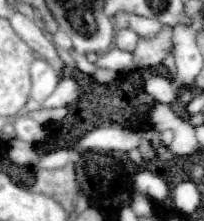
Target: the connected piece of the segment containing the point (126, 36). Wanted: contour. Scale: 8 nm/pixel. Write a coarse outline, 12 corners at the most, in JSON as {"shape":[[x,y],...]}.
{"shape":[[119,30],[115,48],[133,52],[137,34],[131,30]]}

